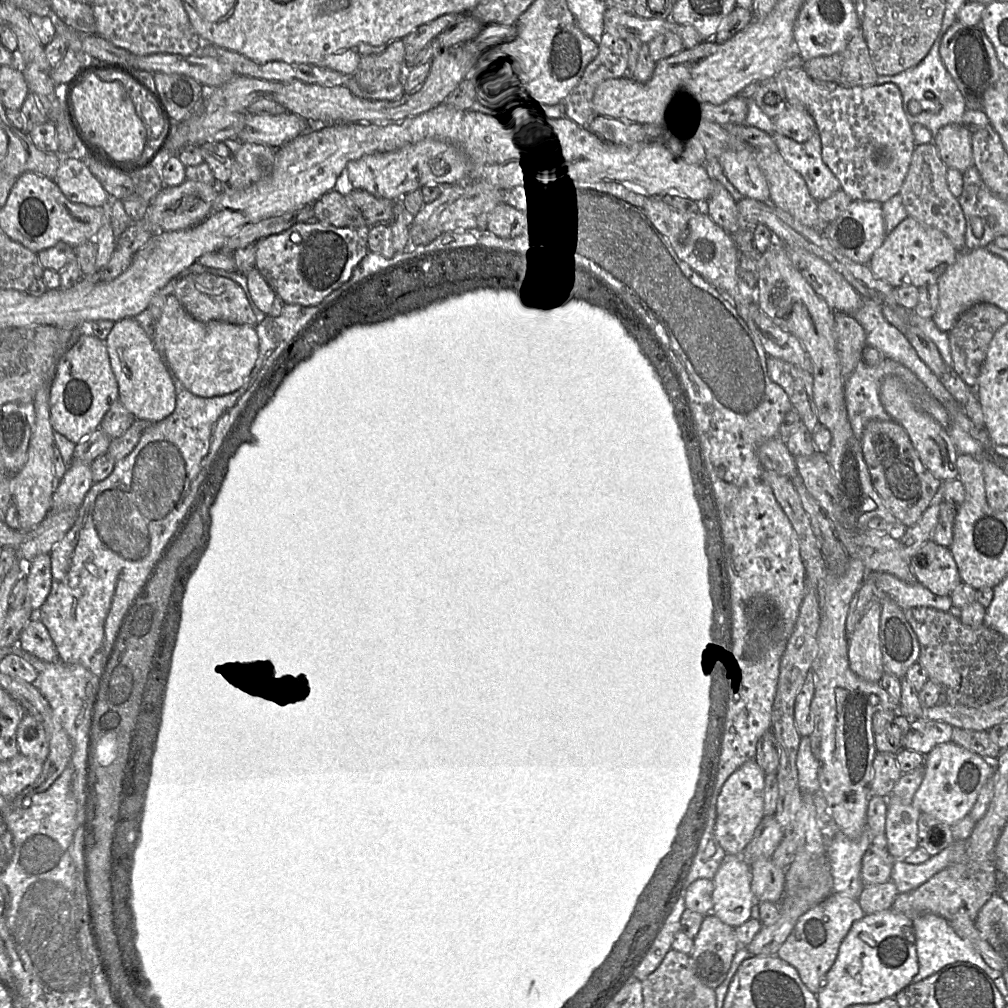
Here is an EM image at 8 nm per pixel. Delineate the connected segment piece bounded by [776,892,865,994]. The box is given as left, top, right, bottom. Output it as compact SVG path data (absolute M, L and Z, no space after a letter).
M833 892L824 901L799 918L792 932L776 956L793 966L803 984L814 994L820 992L819 983L833 966L840 945L852 924L864 917L858 900Z

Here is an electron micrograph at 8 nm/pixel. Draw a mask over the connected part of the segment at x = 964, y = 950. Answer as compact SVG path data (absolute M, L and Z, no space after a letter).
M925 913L912 921L916 937L916 949L919 964L918 973L912 980L913 983L920 982L944 967L956 962L972 963L981 968L993 980L1002 976L1002 972L991 968L978 952L955 933L944 918L932 913Z

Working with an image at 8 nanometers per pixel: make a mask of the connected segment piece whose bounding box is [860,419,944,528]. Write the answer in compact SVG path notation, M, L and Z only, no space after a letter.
M870 420L863 429L860 444L872 485L882 499L884 505L906 528L913 526L930 506L936 492L944 481L936 478L927 470L913 447L907 432L892 420Z

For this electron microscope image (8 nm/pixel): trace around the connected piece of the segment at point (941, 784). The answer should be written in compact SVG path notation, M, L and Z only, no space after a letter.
M950 741L932 749L925 758L924 770L924 778L911 804L921 813L952 826L970 813L981 789L994 772L994 763Z

